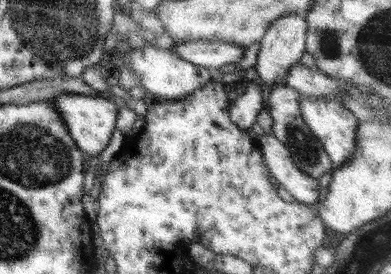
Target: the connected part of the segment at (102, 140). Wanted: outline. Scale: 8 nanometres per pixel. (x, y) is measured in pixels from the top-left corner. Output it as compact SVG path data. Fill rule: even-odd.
M62 93L62 95L50 100L54 102L56 110L60 112L62 121L78 149L83 153L90 154L91 157L98 156L106 149L116 130L119 106L115 102L109 101L100 95L87 96L76 93Z

